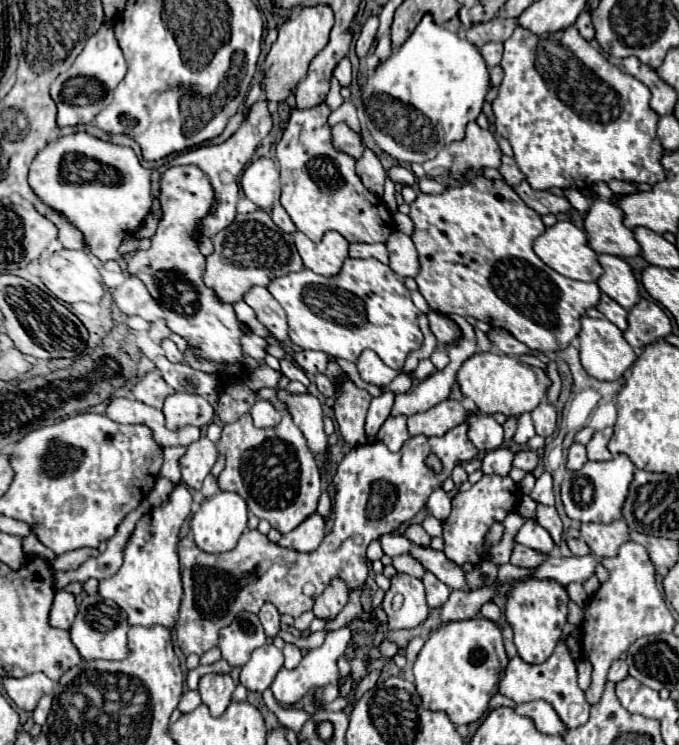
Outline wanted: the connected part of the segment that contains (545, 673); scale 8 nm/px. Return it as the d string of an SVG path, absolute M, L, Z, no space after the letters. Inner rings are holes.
M565 641L557 643L553 655L541 665L529 665L525 661L521 661L521 657L513 657L499 683L499 693L513 699L515 703L527 701L527 695L533 695L533 699L543 699L543 701L551 703L567 729L575 729L575 727L587 723L587 719L589 719L589 703L585 701L583 689L579 689L579 685L577 685L575 661L569 655Z

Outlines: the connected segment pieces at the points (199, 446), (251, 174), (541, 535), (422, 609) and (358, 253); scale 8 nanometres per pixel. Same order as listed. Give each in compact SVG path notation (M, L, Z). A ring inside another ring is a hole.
M201 437L193 445L189 445L185 457L181 459L183 483L187 483L191 489L201 489L203 479L211 473L217 461L217 455L217 445L207 437Z
M259 157L257 161L253 161L241 177L241 189L247 199L251 199L259 209L271 211L281 193L277 163L267 157Z
M527 519L525 525L521 527L521 533L517 533L515 544L531 547L531 549L535 549L539 553L545 553L545 555L555 549L555 543L553 543L551 535L537 521L531 521L531 519Z
M397 573L391 579L391 589L385 593L383 609L389 617L387 619L389 631L421 625L429 613L423 583L417 577L411 577L407 573ZM395 595L403 595L403 603L399 609L395 609L393 605Z
M351 243L349 255L357 259L377 259L381 263L389 263L389 253L383 243Z

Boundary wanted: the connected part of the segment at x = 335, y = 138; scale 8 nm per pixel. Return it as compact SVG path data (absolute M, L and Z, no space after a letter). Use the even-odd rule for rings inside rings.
M339 123L339 125L331 127L331 143L333 143L333 147L337 151L347 153L347 155L351 155L355 159L359 159L363 149L365 149L361 137L357 133L353 133L345 123Z

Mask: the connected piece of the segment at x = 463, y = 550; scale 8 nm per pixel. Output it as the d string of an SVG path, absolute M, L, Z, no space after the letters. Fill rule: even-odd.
M483 475L471 489L459 491L453 497L451 515L443 521L443 541L445 541L445 555L457 563L477 563L485 549L485 535L489 533L493 523L501 523L507 513L517 507L517 483L511 477L489 477Z

